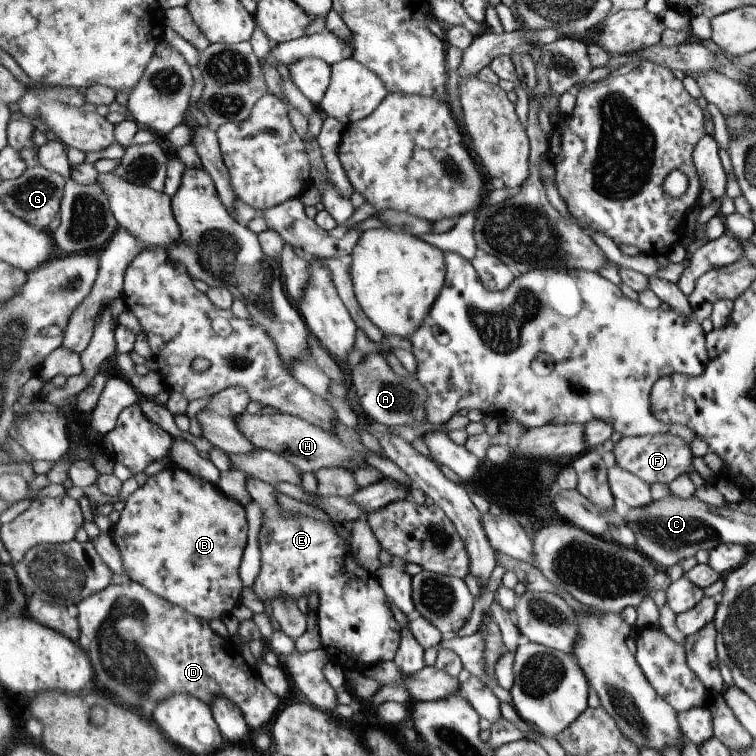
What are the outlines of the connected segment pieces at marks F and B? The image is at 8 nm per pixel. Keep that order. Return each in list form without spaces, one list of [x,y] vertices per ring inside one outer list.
[[[672,433],[621,437],[614,444],[612,452],[621,468],[631,471],[649,484],[653,484],[653,482],[669,484],[677,476],[690,476],[695,469],[694,463],[697,460],[693,457],[688,443]]]
[[[169,464],[128,497],[111,537],[121,552],[129,579],[187,612],[210,621],[233,614],[234,608],[241,603],[244,586],[239,566],[247,546],[247,536],[249,520],[243,503],[229,497],[217,484]]]

